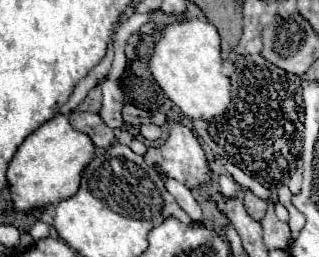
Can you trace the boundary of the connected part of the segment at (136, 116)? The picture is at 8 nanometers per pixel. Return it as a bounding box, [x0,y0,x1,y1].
[122,104,167,126]

